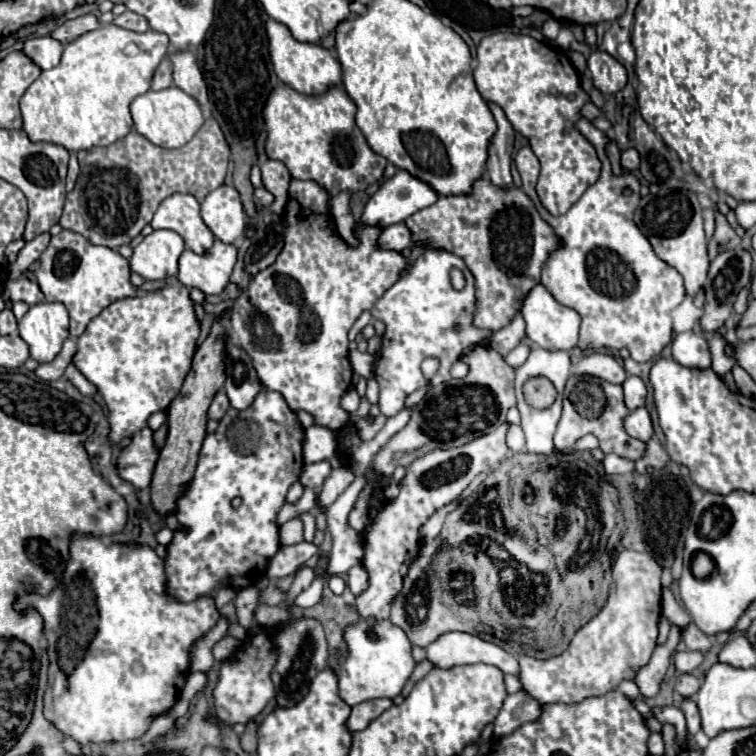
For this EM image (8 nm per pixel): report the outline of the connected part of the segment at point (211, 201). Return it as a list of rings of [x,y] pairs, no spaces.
[[[234,187],[214,189],[202,203],[202,219],[222,243],[238,243],[246,231],[246,213]]]

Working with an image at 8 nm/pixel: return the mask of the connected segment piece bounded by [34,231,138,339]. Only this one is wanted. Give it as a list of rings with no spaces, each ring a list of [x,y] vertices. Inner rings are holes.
[[[62,231],[50,239],[48,249],[40,255],[40,269],[34,273],[48,303],[64,303],[70,313],[70,337],[78,339],[88,323],[114,301],[136,297],[138,289],[130,283],[130,263],[118,251],[94,247],[82,235]]]

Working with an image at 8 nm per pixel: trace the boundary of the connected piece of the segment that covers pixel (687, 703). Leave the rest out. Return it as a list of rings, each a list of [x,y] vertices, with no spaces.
[[[684,699],[682,707],[680,707],[686,715],[686,721],[688,721],[688,731],[692,735],[696,735],[700,731],[700,713],[698,713],[698,707],[694,703],[694,699]]]

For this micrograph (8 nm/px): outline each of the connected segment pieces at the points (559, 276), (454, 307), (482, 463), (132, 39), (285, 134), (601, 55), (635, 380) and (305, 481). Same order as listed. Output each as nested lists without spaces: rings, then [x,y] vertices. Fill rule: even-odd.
[[[580,119],[578,129],[594,143],[602,161],[602,173],[578,203],[560,217],[552,217],[536,197],[534,187],[540,175],[540,163],[532,149],[520,149],[514,159],[524,193],[534,201],[536,211],[562,243],[544,261],[540,281],[562,305],[572,307],[582,317],[578,337],[582,351],[626,347],[634,361],[650,361],[672,341],[672,311],[686,297],[682,277],[656,257],[650,241],[634,223],[634,211],[640,203],[640,183],[634,175],[616,177],[612,173],[606,155],[606,145],[610,143],[606,133],[598,131],[588,119]],[[626,189],[630,189],[630,195],[624,193]]]
[[[428,249],[424,251],[412,267],[402,271],[402,279],[378,299],[372,307],[372,317],[384,321],[386,333],[382,337],[382,349],[376,355],[376,371],[374,377],[380,383],[380,411],[386,417],[394,417],[404,409],[404,399],[412,395],[416,389],[424,387],[422,361],[434,357],[440,361],[440,369],[434,383],[450,381],[450,367],[462,357],[464,349],[474,345],[490,345],[494,331],[474,327],[476,315],[476,287],[474,275],[468,271],[466,263],[448,251]],[[458,267],[466,277],[466,287],[462,291],[454,291],[450,285],[450,269]],[[462,331],[474,331],[474,335],[464,335],[456,339]]]
[[[502,423],[496,431],[486,433],[466,445],[460,447],[452,447],[452,449],[434,449],[430,453],[426,453],[424,457],[418,457],[412,465],[406,467],[406,477],[402,479],[402,489],[400,495],[396,499],[392,499],[390,503],[386,503],[372,519],[366,521],[364,527],[364,569],[368,571],[368,589],[364,593],[360,593],[356,597],[356,611],[360,615],[360,619],[378,619],[384,621],[390,617],[390,607],[396,599],[396,595],[402,591],[402,583],[404,583],[404,575],[410,569],[412,559],[418,555],[420,551],[420,527],[432,517],[432,513],[440,507],[444,507],[446,503],[450,503],[452,499],[456,499],[470,483],[476,475],[480,475],[482,471],[488,471],[490,467],[494,467],[498,461],[502,461],[508,453],[508,445],[506,445],[506,433],[508,433],[508,423]]]
[[[100,25],[86,35],[74,39],[74,43],[64,45],[62,61],[50,71],[42,71],[40,77],[26,89],[20,99],[20,111],[24,119],[24,131],[30,141],[62,145],[68,151],[82,151],[98,145],[112,145],[114,141],[126,137],[132,131],[130,103],[150,89],[152,75],[158,63],[168,55],[170,41],[166,35],[148,29],[146,33],[126,31],[118,25]]]
[[[278,85],[270,91],[268,101],[262,107],[264,125],[268,131],[266,145],[264,145],[266,155],[270,159],[282,161],[288,167],[292,177],[314,179],[314,181],[322,183],[322,187],[326,187],[326,191],[330,191],[330,195],[334,195],[334,197],[346,189],[364,191],[368,185],[382,179],[386,159],[370,149],[370,145],[366,143],[366,137],[362,135],[362,131],[358,129],[358,125],[354,121],[354,115],[356,115],[354,101],[346,95],[346,91],[342,87],[330,87],[322,95],[304,95],[304,93],[294,91],[288,85]]]
[[[602,49],[590,53],[588,69],[592,73],[596,89],[600,89],[604,95],[612,95],[626,85],[626,69]]]
[[[630,375],[626,379],[626,383],[622,383],[622,387],[624,387],[624,395],[626,395],[626,407],[630,407],[634,411],[646,403],[648,389],[640,377]]]
[[[320,461],[320,463],[312,463],[312,465],[304,465],[302,475],[300,475],[300,483],[304,487],[314,487],[320,489],[322,483],[326,481],[326,477],[330,475],[330,463],[328,461]]]

